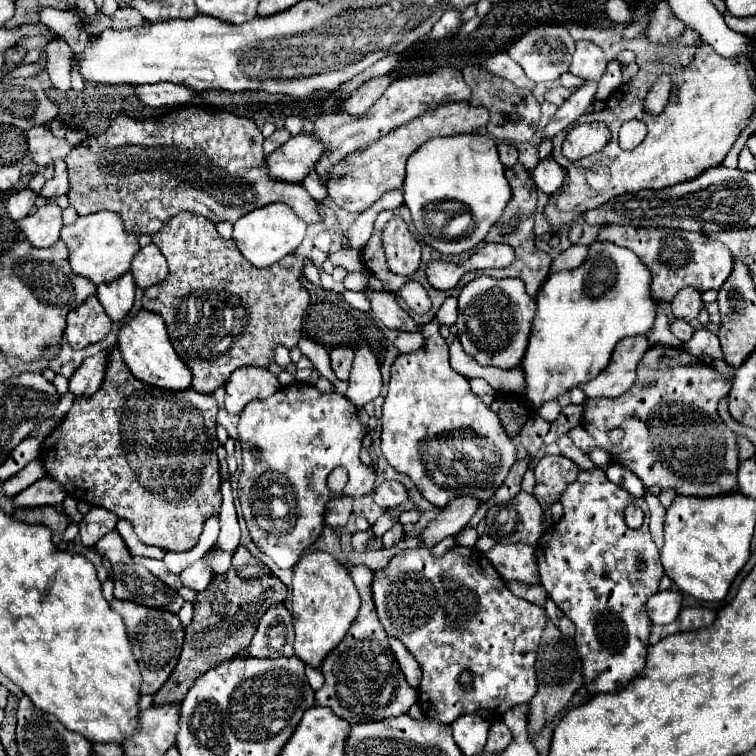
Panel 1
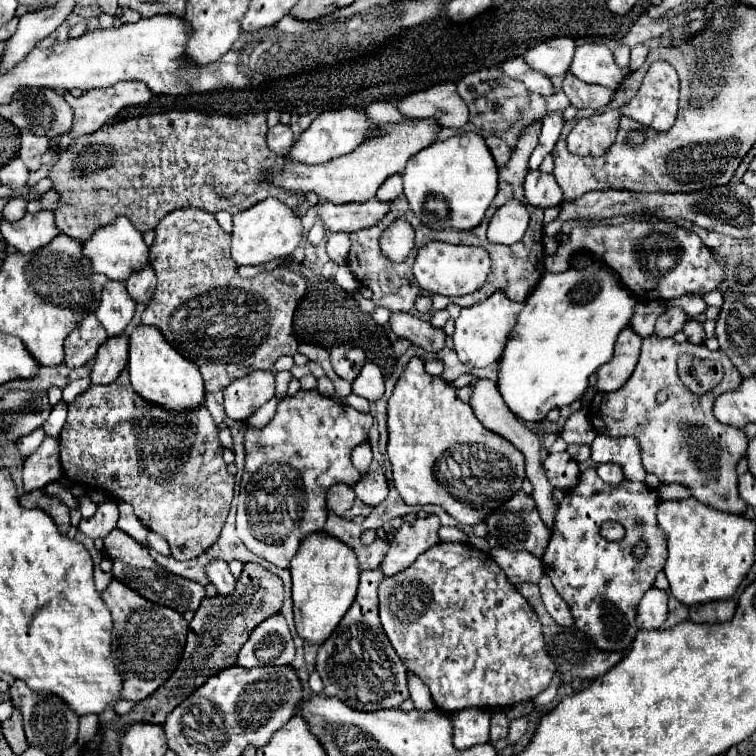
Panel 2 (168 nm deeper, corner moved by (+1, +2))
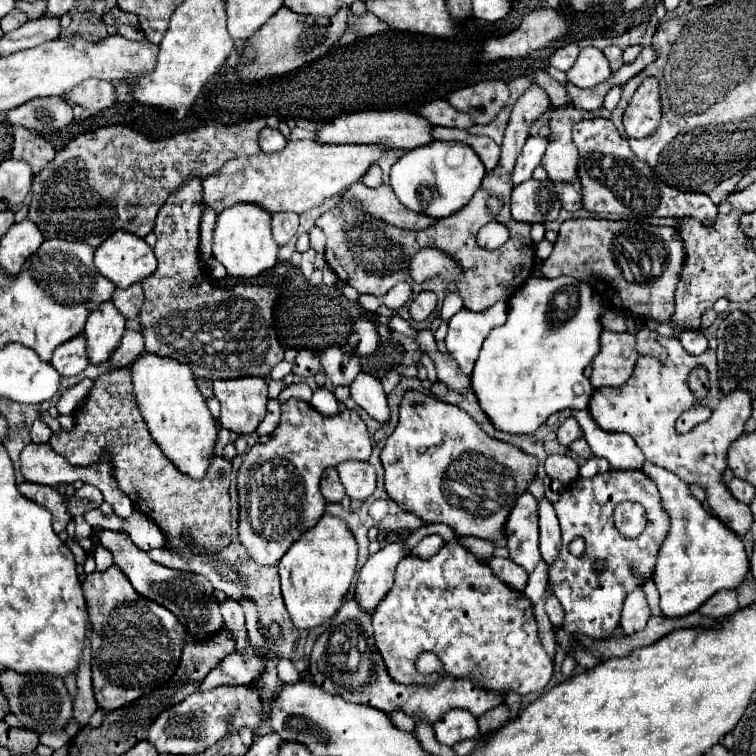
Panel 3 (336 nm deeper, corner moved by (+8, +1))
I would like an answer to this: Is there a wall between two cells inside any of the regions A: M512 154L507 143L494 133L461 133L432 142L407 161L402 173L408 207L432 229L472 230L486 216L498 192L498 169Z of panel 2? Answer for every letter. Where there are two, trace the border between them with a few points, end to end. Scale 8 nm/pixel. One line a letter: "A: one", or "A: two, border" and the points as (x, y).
A: two, border (484, 134), (483, 138), (486, 147), (498, 168)

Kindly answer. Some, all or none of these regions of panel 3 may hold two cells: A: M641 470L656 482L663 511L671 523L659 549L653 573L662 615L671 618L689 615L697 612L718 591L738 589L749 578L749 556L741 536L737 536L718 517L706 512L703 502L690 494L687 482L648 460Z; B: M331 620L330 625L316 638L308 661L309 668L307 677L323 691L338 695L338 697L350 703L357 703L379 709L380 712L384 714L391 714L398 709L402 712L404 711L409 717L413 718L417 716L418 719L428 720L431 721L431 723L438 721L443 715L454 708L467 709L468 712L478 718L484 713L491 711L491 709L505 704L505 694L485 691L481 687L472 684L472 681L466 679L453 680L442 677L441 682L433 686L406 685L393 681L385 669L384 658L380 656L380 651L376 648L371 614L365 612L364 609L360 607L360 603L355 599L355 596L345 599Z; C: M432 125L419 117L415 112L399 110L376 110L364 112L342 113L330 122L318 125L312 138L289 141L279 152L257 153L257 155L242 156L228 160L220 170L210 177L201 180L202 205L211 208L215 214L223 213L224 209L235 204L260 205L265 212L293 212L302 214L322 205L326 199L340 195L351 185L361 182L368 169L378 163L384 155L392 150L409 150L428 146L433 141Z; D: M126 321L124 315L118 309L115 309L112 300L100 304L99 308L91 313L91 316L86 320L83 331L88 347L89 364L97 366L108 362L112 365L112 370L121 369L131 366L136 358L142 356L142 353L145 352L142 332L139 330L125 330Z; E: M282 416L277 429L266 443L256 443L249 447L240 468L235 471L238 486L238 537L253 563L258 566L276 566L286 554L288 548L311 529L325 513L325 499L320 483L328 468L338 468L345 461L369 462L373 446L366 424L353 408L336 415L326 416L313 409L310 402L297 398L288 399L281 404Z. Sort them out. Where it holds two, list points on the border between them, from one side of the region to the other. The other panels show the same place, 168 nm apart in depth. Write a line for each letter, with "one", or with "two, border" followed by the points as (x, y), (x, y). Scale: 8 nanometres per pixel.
A: one
B: one
C: two, border (312, 136), (320, 143), (380, 143), (393, 149)
D: two, border (125, 330), (116, 346), (107, 361)
E: one

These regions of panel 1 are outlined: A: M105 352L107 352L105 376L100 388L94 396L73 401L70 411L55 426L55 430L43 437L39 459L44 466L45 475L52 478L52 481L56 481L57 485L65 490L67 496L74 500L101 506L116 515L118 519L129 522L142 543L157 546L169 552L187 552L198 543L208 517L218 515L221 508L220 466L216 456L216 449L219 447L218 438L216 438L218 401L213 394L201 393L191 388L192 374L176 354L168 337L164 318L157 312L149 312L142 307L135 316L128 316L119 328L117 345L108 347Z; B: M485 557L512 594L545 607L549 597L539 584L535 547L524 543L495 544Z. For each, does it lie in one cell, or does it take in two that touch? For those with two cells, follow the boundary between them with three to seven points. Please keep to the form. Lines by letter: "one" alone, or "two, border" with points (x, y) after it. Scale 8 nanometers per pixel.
A: two, border (117, 345), (123, 362), (141, 381), (167, 390), (190, 388)
B: two, border (505, 581), (516, 579), (526, 583), (538, 583)

